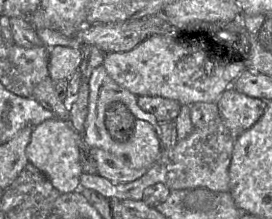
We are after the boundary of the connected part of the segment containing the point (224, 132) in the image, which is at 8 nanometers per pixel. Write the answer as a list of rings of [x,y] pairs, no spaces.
[[[221,119],[199,129],[194,129],[185,139],[161,152],[157,161],[139,179],[128,183],[115,183],[96,174],[83,172],[80,176],[81,188],[97,192],[105,198],[122,201],[143,200],[146,188],[162,183],[170,190],[208,189],[215,193],[229,192],[229,166],[236,136],[232,135]]]

